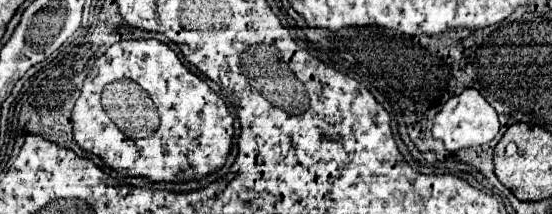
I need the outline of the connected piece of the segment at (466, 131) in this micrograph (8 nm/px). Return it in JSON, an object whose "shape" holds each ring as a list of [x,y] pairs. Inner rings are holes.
{"shape":[[[467,88],[459,96],[449,98],[443,108],[437,112],[433,120],[431,134],[435,140],[441,140],[449,152],[457,152],[467,146],[477,146],[477,144],[487,144],[491,142],[499,132],[499,120],[495,108],[475,90]]]}

